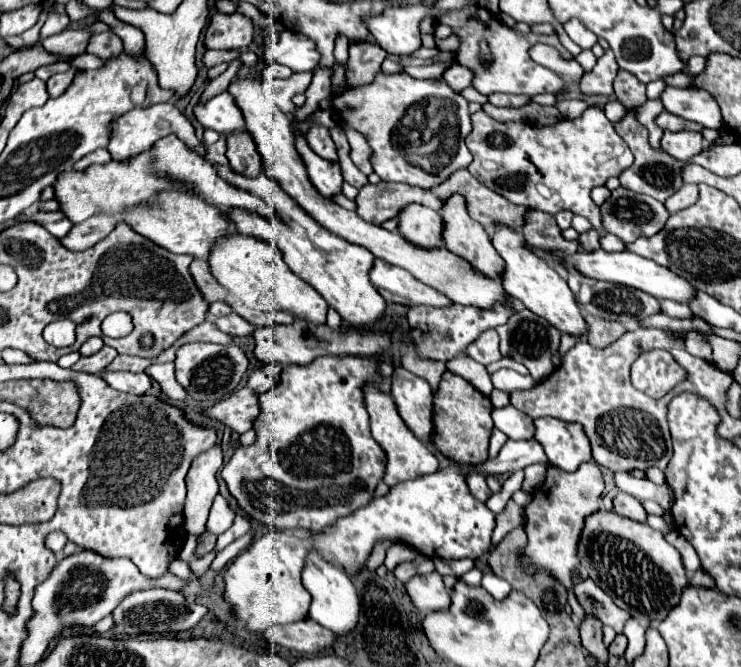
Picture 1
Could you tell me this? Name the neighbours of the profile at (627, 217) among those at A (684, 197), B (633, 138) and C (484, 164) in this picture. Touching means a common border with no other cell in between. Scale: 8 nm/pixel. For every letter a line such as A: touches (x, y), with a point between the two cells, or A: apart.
A: touches (667, 208)
B: touches (643, 193)
C: touches (601, 221)

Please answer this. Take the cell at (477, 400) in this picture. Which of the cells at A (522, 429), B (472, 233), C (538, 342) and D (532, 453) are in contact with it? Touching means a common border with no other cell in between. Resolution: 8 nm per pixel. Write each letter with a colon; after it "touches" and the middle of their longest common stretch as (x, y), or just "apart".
A: touches (491, 417)
B: apart
C: apart
D: touches (482, 462)

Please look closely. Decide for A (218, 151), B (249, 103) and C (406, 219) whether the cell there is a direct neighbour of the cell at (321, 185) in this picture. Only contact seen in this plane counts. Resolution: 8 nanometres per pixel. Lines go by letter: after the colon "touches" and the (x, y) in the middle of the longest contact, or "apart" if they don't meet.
A: apart
B: touches (306, 169)
C: apart

